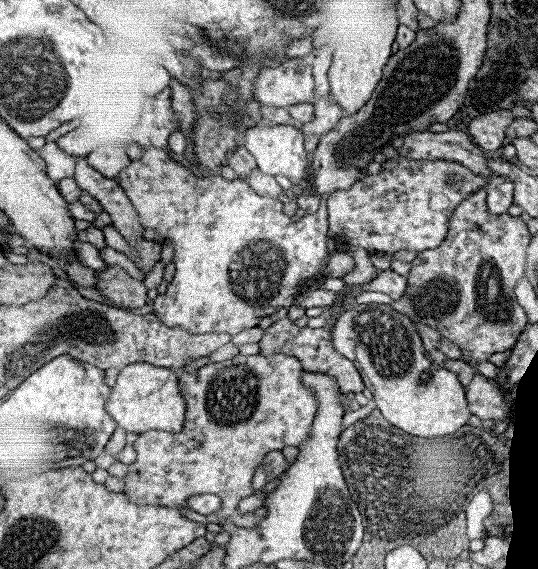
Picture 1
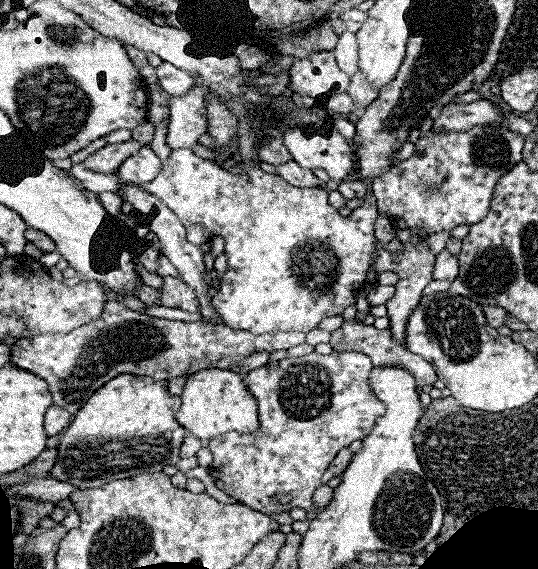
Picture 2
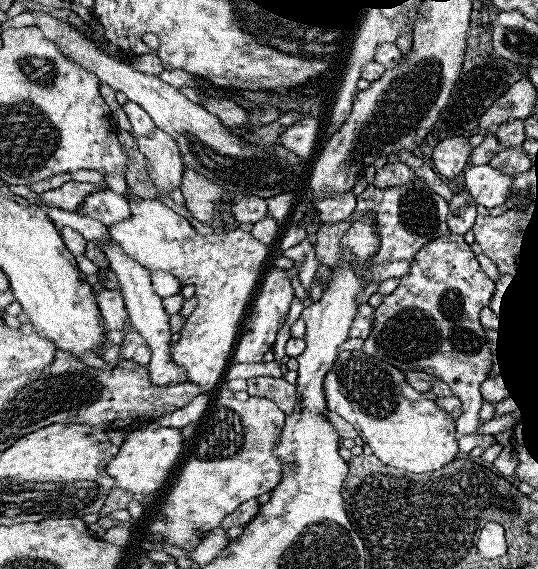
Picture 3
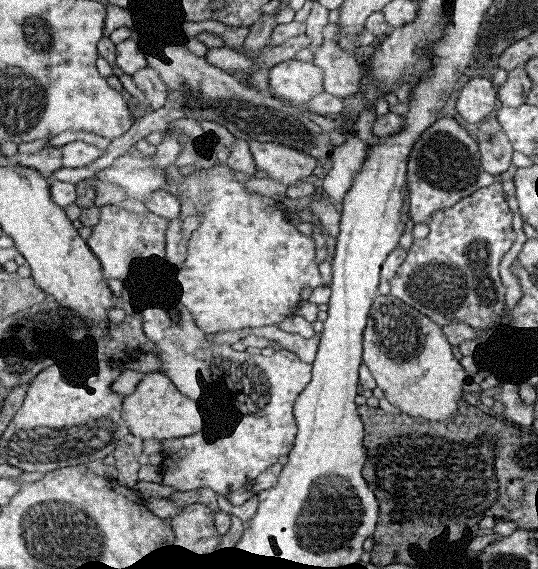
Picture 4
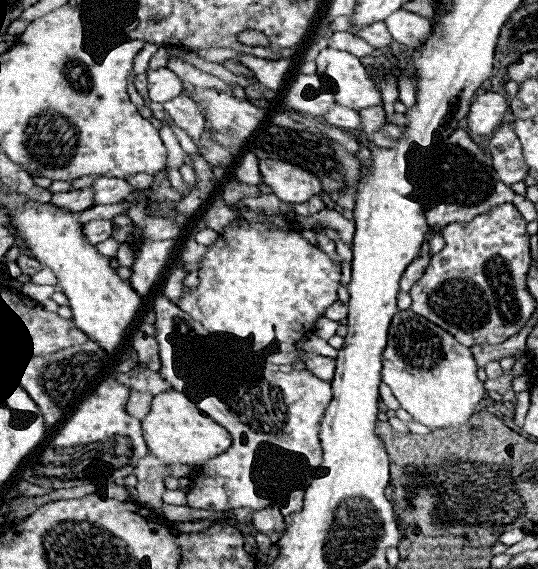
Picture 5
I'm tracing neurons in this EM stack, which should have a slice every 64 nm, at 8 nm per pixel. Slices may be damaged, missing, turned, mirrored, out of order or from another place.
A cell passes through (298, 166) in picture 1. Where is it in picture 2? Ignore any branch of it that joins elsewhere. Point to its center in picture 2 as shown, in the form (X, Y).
(318, 145)

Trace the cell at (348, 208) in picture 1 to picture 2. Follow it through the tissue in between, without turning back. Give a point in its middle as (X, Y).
(449, 183)

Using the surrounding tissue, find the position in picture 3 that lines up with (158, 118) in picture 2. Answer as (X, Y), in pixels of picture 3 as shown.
(129, 164)

